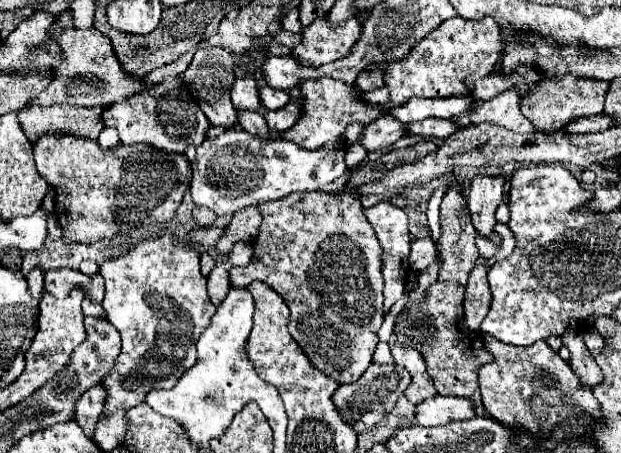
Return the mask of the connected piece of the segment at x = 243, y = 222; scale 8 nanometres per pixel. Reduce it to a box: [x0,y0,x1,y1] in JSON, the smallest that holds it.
[217,208,263,254]

